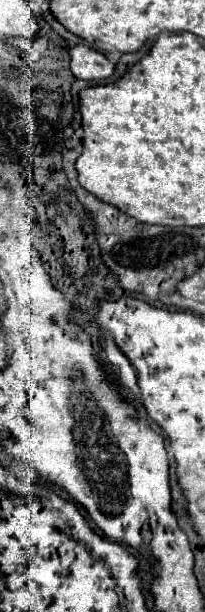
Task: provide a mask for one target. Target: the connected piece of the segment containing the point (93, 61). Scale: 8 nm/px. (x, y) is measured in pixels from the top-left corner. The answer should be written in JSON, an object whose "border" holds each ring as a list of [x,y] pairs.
{"border":[[[77,44],[77,46],[73,46],[69,50],[69,56],[71,56],[69,68],[71,68],[75,78],[81,78],[81,80],[103,80],[103,78],[109,78],[113,74],[115,64],[109,62],[101,52],[93,50],[89,46]]]}

